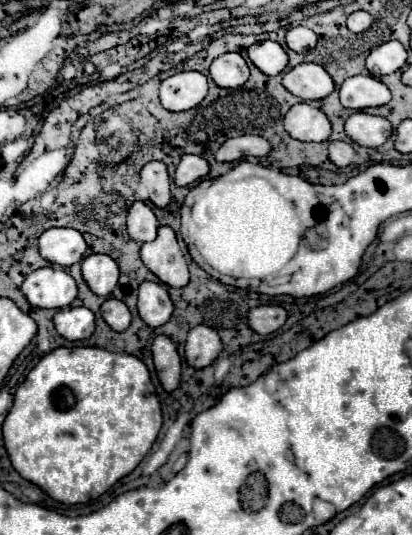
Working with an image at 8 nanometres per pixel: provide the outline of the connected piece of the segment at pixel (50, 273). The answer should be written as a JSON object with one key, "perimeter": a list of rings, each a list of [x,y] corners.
{"perimeter":[[[58,266],[34,270],[20,288],[36,308],[66,308],[78,294],[74,278]]]}

